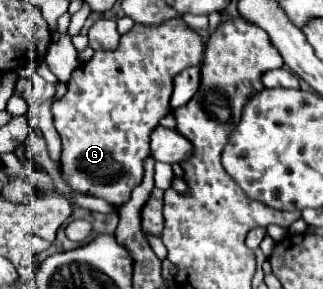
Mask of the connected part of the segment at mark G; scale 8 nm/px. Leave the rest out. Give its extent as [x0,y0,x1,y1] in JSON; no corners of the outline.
[52,21,204,209]

